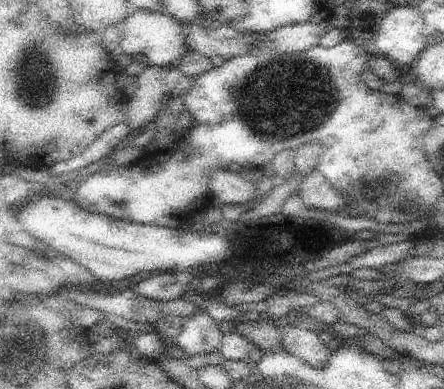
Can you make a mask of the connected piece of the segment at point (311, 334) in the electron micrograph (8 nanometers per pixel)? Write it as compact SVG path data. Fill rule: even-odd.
M290 325L283 331L282 346L288 353L301 358L315 367L323 367L332 350L322 343L317 331Z

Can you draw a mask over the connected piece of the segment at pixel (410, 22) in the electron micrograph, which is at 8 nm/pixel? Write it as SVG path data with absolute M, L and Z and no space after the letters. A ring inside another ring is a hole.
M394 5L377 27L375 47L398 66L414 62L428 46L425 20L412 5Z

